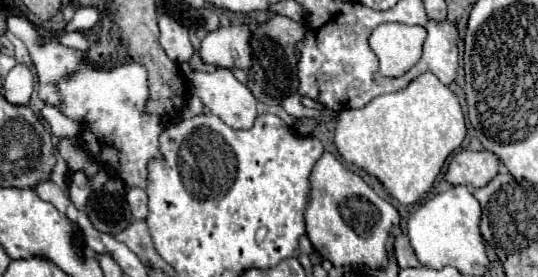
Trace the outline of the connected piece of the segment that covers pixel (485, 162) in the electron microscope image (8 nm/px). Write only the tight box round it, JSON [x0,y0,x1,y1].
[446,150,502,188]

